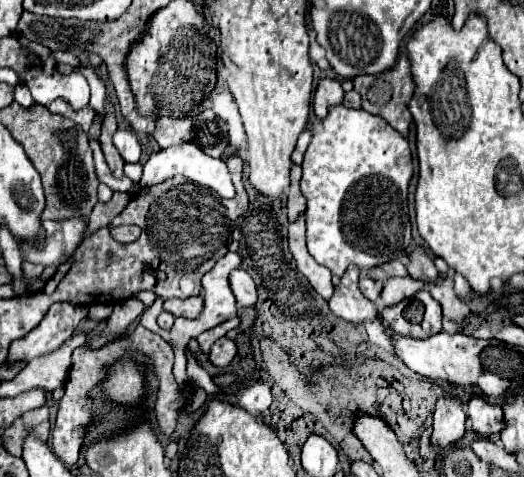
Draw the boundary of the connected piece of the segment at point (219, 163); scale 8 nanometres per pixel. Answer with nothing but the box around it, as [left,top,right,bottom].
[140,143,234,197]

